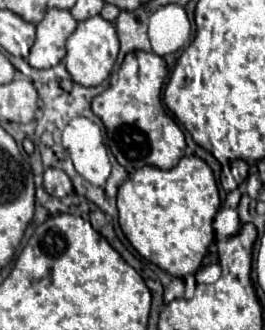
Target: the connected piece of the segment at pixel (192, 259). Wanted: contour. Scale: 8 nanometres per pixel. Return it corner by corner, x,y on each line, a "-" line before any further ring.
182,157
172,169
142,167
118,189
120,227
144,260
170,275
196,273
214,239
212,221
220,207
220,195
210,165
196,157

